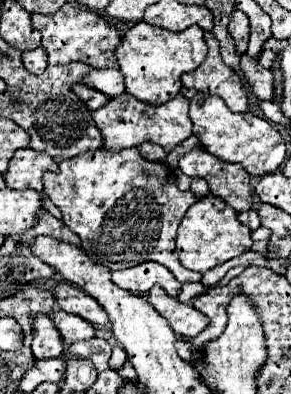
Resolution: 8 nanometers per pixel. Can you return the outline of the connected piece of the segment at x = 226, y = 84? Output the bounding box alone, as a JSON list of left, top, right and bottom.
[181,32,249,112]

